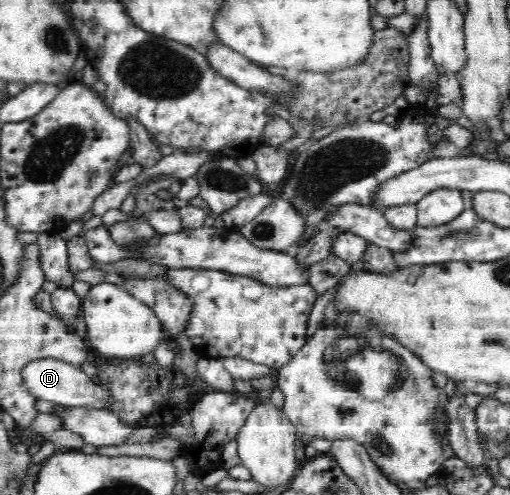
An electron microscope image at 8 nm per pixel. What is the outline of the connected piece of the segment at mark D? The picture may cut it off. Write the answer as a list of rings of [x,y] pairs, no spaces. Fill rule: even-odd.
[[[45,357],[29,361],[21,371],[27,390],[38,399],[52,401],[65,407],[92,407],[109,410],[109,391],[101,385],[95,385],[79,367],[60,358]]]

